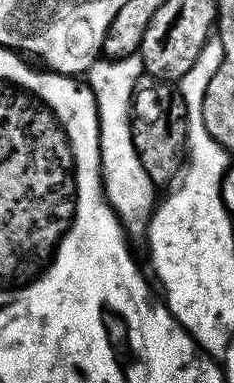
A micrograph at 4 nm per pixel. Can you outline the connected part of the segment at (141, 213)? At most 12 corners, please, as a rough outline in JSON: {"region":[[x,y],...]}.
{"region":[[141,56],[85,74],[98,104],[102,188],[127,234],[143,232],[156,186],[132,143]]}

